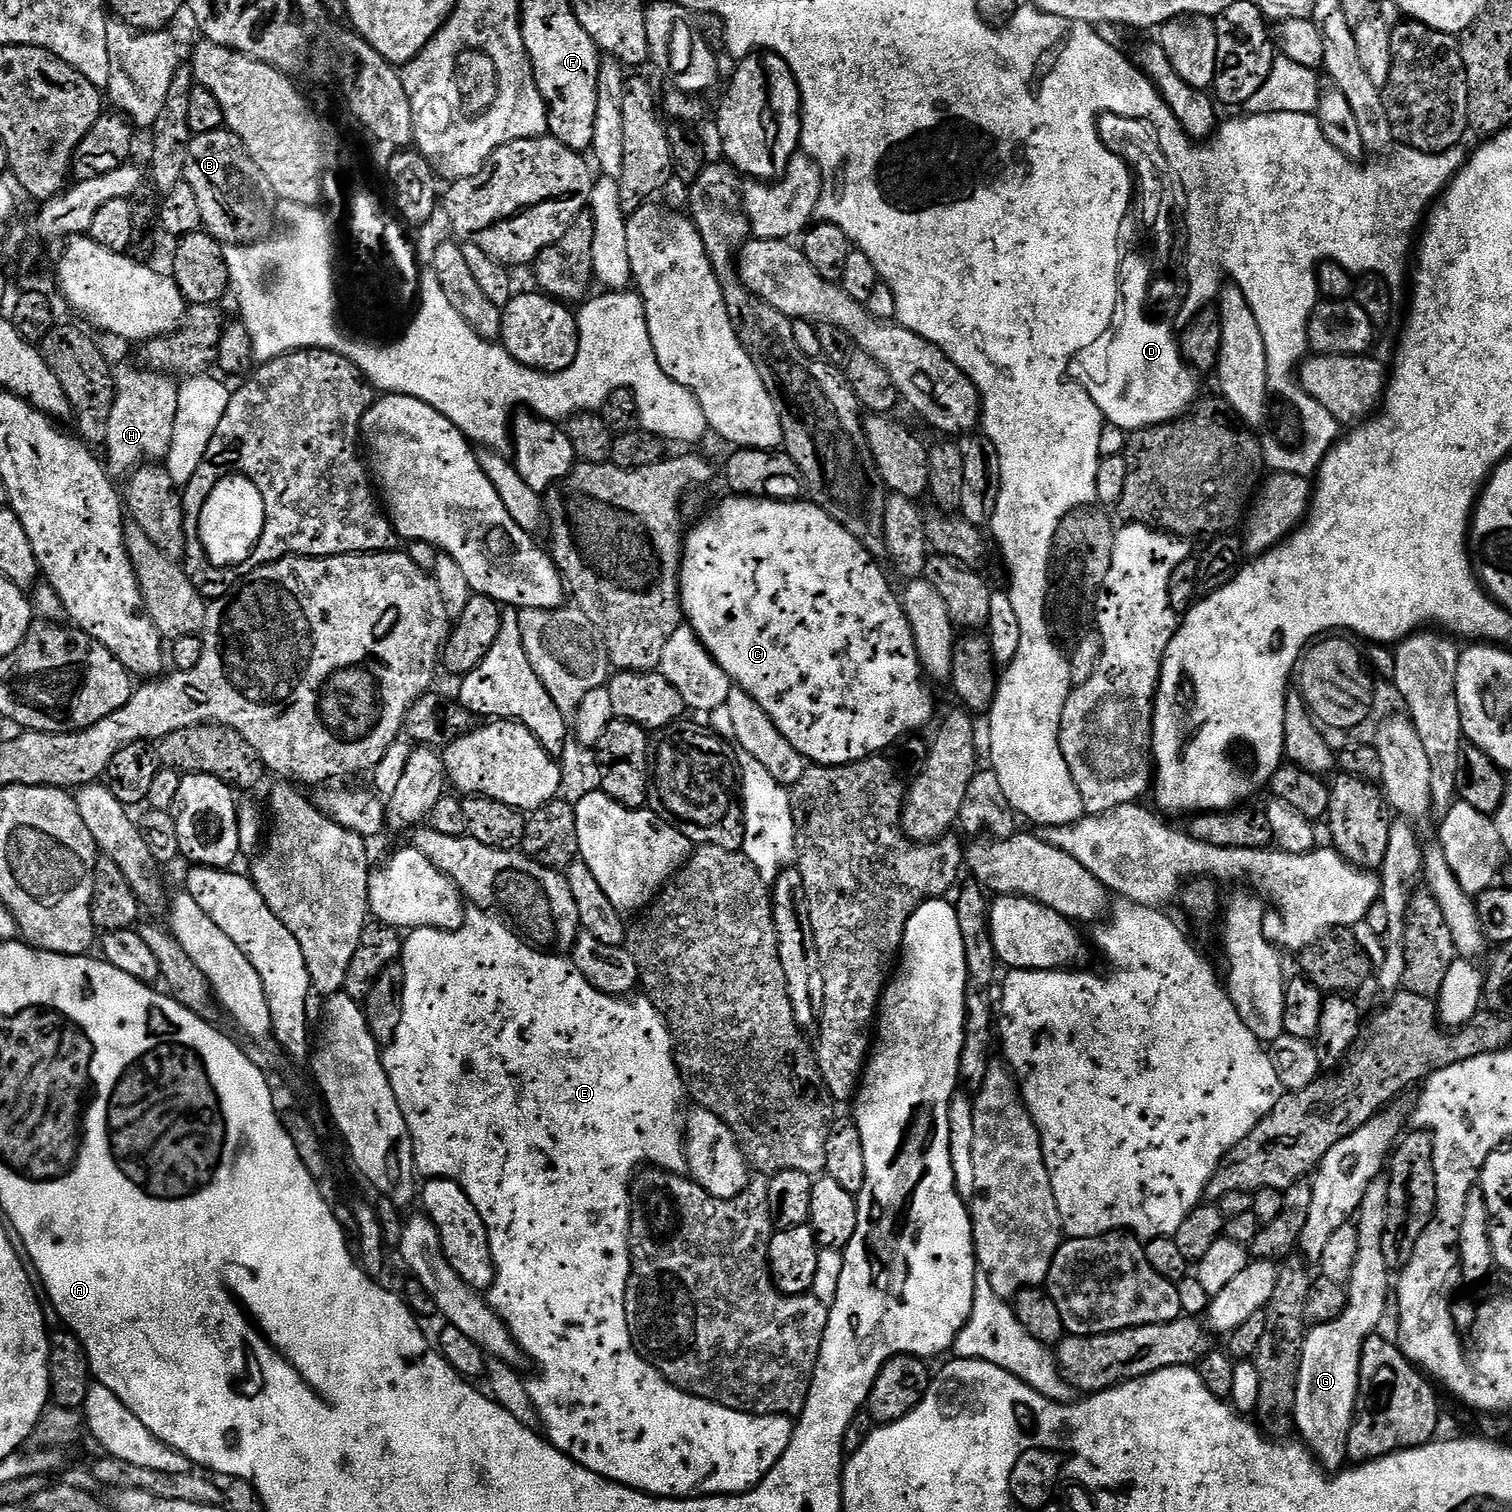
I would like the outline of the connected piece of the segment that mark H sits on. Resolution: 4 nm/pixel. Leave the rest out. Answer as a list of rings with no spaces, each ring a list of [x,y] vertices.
[[[132,366],[116,368],[116,394],[107,422],[107,438],[104,450],[108,454],[106,466],[116,478],[131,473],[138,463],[158,462],[168,455],[173,442],[173,426],[177,417],[179,385],[163,374],[155,374],[151,369],[138,370]]]

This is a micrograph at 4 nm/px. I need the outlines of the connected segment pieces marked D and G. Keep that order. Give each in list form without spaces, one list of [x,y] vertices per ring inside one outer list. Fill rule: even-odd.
[[[1146,310],[1146,322],[1138,320],[1136,326],[1136,320],[1126,324],[1117,319],[1114,332],[1107,329],[1105,334],[1116,336],[1112,346],[1100,344],[1100,348],[1083,348],[1072,360],[1070,375],[1082,390],[1086,390],[1086,394],[1090,394],[1090,398],[1094,398],[1107,423],[1125,430],[1156,428],[1160,424],[1171,424],[1196,403],[1201,395],[1200,384],[1196,381],[1199,379],[1197,373],[1184,363],[1171,315],[1166,317],[1164,326],[1156,326],[1156,310]]]
[[[1378,1178],[1368,1185],[1366,1194],[1360,1202],[1360,1211],[1354,1217],[1358,1250],[1352,1274],[1348,1277],[1346,1291],[1348,1304],[1344,1313],[1337,1320],[1318,1324],[1307,1329],[1301,1352],[1301,1366],[1298,1370],[1297,1400],[1294,1402],[1293,1421],[1295,1431],[1300,1431],[1299,1439],[1303,1441],[1309,1452],[1316,1457],[1321,1468],[1329,1474],[1335,1474],[1345,1467],[1348,1460],[1348,1439],[1350,1426],[1356,1413],[1356,1399],[1360,1385],[1360,1359],[1362,1350],[1369,1336],[1377,1331],[1380,1319],[1384,1316],[1388,1304],[1390,1308],[1390,1269],[1386,1266],[1386,1257],[1382,1255],[1382,1234],[1386,1230],[1388,1217],[1388,1182]]]

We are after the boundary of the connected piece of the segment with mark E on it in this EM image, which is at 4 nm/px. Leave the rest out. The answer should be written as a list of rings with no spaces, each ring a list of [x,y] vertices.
[[[469,911],[460,928],[416,930],[411,936],[412,940],[405,939],[402,944],[405,979],[402,1022],[398,1022],[394,1038],[383,1049],[384,1069],[390,1078],[394,1098],[406,1118],[408,1134],[412,1138],[415,1171],[424,1178],[458,1182],[470,1202],[474,1202],[478,1214],[482,1214],[482,1222],[488,1231],[490,1254],[496,1264],[496,1277],[486,1293],[486,1299],[504,1319],[504,1324],[516,1340],[517,1349],[523,1355],[525,1352],[540,1367],[541,1376],[527,1381],[528,1397],[536,1407],[547,1439],[575,1464],[586,1466],[586,1470],[594,1470],[594,1474],[602,1478],[633,1488],[635,1492],[645,1492],[648,1496],[699,1498],[703,1495],[739,1494],[755,1488],[775,1466],[778,1458],[782,1458],[786,1446],[790,1446],[793,1421],[786,1416],[751,1416],[748,1412],[739,1412],[676,1388],[656,1367],[640,1357],[632,1344],[626,1322],[626,1290],[632,1269],[632,1255],[628,1249],[632,1181],[638,1169],[647,1164],[677,1174],[688,1167],[686,1120],[682,1115],[686,1089],[676,1065],[672,1031],[664,1016],[643,994],[637,995],[637,1000],[631,1004],[631,999],[600,992],[582,978],[571,959],[537,950],[507,924],[500,923],[487,912]]]

